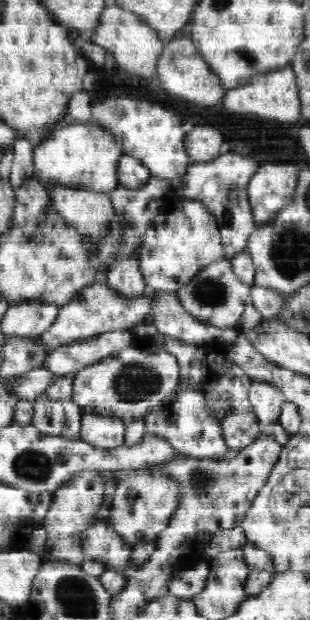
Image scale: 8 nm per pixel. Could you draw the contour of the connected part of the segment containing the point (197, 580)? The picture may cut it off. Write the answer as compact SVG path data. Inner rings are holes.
M208 559L203 560L207 560L207 564L197 560L199 564L195 564L189 570L183 570L179 576L175 576L171 580L169 593L172 596L191 601L193 597L201 594L201 590L205 590L208 580L207 576L209 576L210 572L210 564Z

